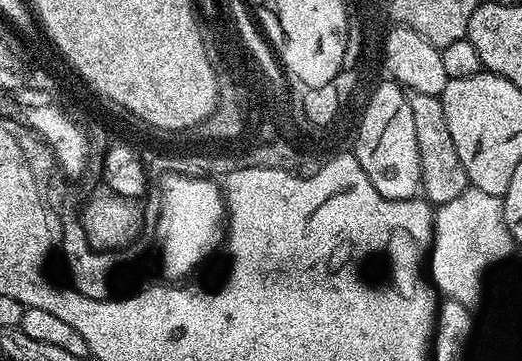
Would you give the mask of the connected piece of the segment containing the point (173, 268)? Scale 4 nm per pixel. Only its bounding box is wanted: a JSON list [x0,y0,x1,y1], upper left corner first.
[155,172,227,283]

